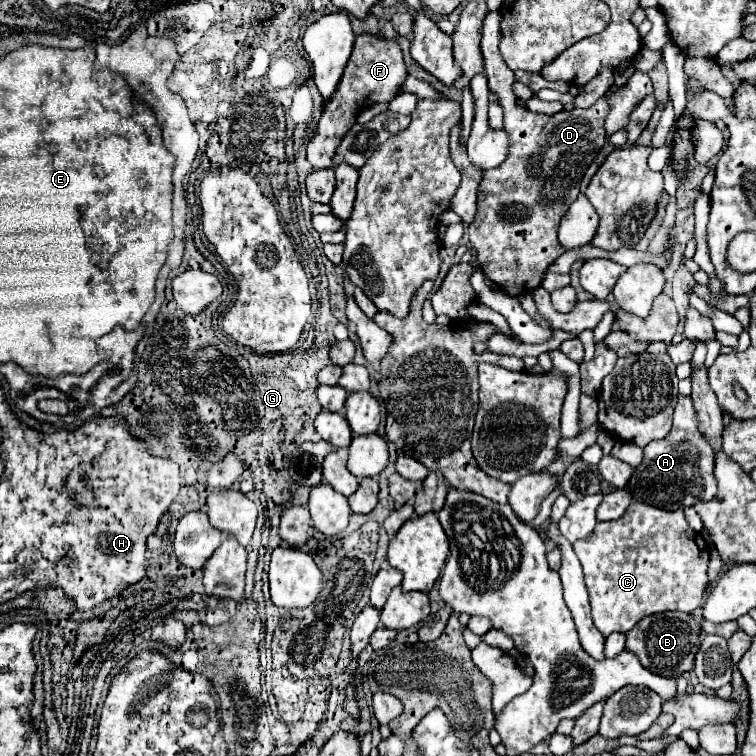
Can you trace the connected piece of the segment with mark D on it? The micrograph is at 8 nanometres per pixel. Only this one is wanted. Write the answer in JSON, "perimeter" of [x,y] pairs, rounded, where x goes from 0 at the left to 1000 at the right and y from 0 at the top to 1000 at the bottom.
{"perimeter":[[[661,16],[643,21],[638,34],[638,74],[643,85],[646,116],[667,143],[667,169],[675,177],[675,201],[667,217],[640,228],[632,249],[632,280],[619,299],[619,315],[632,336],[632,347],[648,370],[675,392],[693,392],[709,384],[725,352],[743,339],[738,296],[751,272],[767,257],[767,238],[802,188],[799,159],[804,153],[804,127],[815,114],[778,146],[741,146],[738,151],[712,151],[683,138],[677,122],[680,95],[661,74]]]}

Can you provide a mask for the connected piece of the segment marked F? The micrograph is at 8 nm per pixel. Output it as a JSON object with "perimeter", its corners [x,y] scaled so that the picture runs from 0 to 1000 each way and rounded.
{"perimeter":[[[497,45],[474,48],[468,56],[468,66],[460,79],[460,87],[455,93],[455,101],[450,106],[450,114],[444,119],[444,127],[439,127],[431,135],[429,151],[421,161],[421,172],[407,190],[407,214],[415,222],[437,222],[439,206],[444,204],[450,185],[466,169],[471,151],[495,135],[516,135],[526,124],[524,116],[537,106],[537,101],[540,95],[532,79],[532,66],[524,56],[497,48]]]}

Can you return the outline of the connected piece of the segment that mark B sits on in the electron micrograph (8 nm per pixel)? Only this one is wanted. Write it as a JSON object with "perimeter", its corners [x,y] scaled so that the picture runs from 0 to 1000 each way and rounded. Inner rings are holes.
{"perimeter":[[[876,810],[868,815],[857,815],[852,820],[847,820],[847,825],[841,825],[841,831],[836,831],[836,836],[828,836],[828,860],[839,862],[844,868],[844,873],[849,876],[852,884],[857,884],[860,889],[870,892],[870,894],[881,894],[881,897],[892,897],[899,892],[907,892],[915,878],[918,878],[918,868],[926,857],[926,828],[921,828],[921,823],[915,820],[913,812],[905,810]]]}

